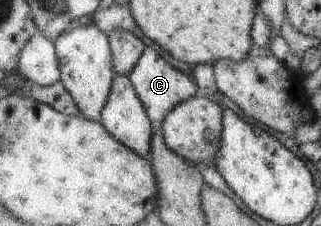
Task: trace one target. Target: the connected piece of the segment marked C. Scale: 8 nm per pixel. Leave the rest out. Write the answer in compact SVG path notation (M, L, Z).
M148 46L144 47L136 66L127 76L130 79L130 84L134 88L134 92L144 108L144 112L148 120L153 125L160 126L164 122L164 116L178 104L186 102L192 96L198 96L200 89L194 84L194 81L179 70L172 68L166 64L154 50L150 50Z

